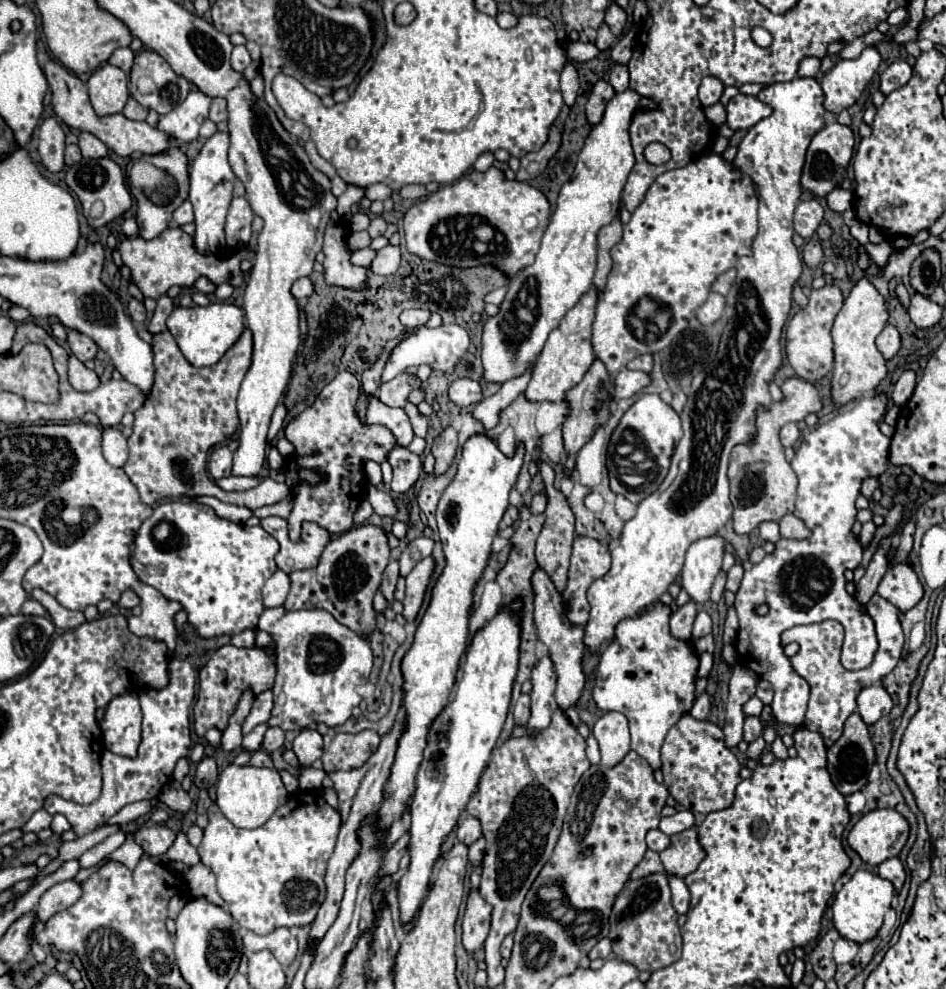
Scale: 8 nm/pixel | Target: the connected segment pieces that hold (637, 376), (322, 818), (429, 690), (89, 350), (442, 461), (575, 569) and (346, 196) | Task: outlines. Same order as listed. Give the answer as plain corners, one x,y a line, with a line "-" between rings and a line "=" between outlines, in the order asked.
623,369
621,373
615,375
615,397
619,397
619,399
633,397
641,389
645,389
647,385
651,385
651,375
649,373
=
303,793
295,799
289,799
283,807
279,807
271,815
271,819
265,825
251,831
235,827
229,819
225,819
225,815
219,811
215,803
209,807
207,815
209,815
209,825
205,829
205,837
197,847
197,851
201,863
215,873
219,895
225,901
225,909
231,911
233,919
241,927
257,935
267,935
279,927
311,925
327,895
325,869
337,843
339,825
341,825
339,813
333,807
329,807
321,795
=
477,433
467,439
463,445
463,457
459,461
459,469
443,499
437,505
437,531
445,551
445,571
437,579
437,585
431,595
431,603
427,613
423,615
411,651
403,657
403,675
405,675
405,717
407,717
407,731
403,733
397,749
395,763
391,767
389,779
389,797
377,811
379,827
389,827
405,807
409,805
413,791
415,791
415,773
423,759
423,749
427,745
427,727
431,719
439,715
443,703
447,703
461,655
465,653
467,643
467,623
469,623
469,607
471,607
471,591
477,579
481,577
487,559
491,555
491,543
497,535
499,521
509,505
511,487
517,481
519,469
523,465
525,445
519,443
517,451
507,457
501,453
497,443
489,439
485,433
=
69,331
67,343
69,343
69,347
71,347
71,353
73,353
79,361
95,359
95,355
97,355
97,343
95,343
91,337
87,337
87,335
79,333
79,331
=
449,425
433,441
433,447
431,447
431,453
435,455
435,475
441,475
449,469
449,465
453,463
455,451
457,451
457,431
=
579,537
573,541
573,555
569,567
569,581
563,593
565,609
569,605
569,621
575,625
585,625
589,619
591,605
587,601
589,585
605,575
611,567
611,555
605,543
591,537
=
348,185
345,192
337,199
337,208
340,220
349,222
352,217
351,208
364,196
364,189
355,185

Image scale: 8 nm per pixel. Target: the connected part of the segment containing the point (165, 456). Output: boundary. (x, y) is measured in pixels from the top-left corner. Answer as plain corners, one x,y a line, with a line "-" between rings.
245,329
243,335
239,337
239,341
221,357
221,361
217,365
203,367
203,369
193,367
185,359
177,341
173,339
173,335
169,331
155,335
151,347
153,347
153,355
155,355
155,383
153,383
143,407
139,407
135,411
133,435
129,437
129,459
123,465
123,471
127,473
131,483
137,487
141,501
147,503
147,505
155,505
161,499
213,495
213,497
219,497
221,501
229,501
229,503
235,503
239,507
249,507
249,509
257,509
257,507
263,507
263,505
275,505
275,503
283,501
289,495
289,487
285,483
273,481
271,477
267,477
255,489
239,491
239,493
233,495
233,493
225,493
223,489
217,489
215,481
209,479
207,469
205,469
209,449
225,443
227,439
231,439
235,435
237,427
239,427
235,399
237,399
237,393
239,393
239,385
241,385
241,381
243,381
243,377
249,369
247,363
251,363
251,351
253,351
251,331

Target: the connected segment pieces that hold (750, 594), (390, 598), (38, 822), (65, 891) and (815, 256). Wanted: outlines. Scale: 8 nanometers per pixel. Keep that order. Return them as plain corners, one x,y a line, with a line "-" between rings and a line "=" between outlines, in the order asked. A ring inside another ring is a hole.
879,393
875,397
865,397
855,403
853,409
847,409
839,413
835,419
831,419
825,425
817,425
809,433
803,435
803,441
799,449
795,451
795,459
791,461
793,471
799,477
799,487
797,487
797,503
793,515
799,517
805,527
811,531
807,539
779,539
775,543
775,551
771,555
765,555
761,563
755,563
749,571
745,571
741,587
735,597
735,609
739,613
739,635
737,635
737,655
739,663
747,665
751,671
755,671
761,679
769,681
775,691
773,699
773,717
779,723
787,725
801,725
805,719
807,711
807,699
809,699
809,683
795,675
795,671
789,665
789,659
783,655
781,647
781,633
783,627
795,627
795,625
811,625
811,623
821,623
825,619
835,619
845,627
845,641
843,641
843,653
841,653
841,663
845,669
855,671
855,669
865,669
871,665
871,659
877,651
877,639
875,639
875,629
871,623
871,617
863,611
859,611
859,603
855,603
855,597
851,597
845,591
845,571
847,569
857,569
861,565
863,549
861,543
853,535
853,523
855,523
855,499
859,497
861,481
869,475
881,475
887,469
889,463
889,437
885,437
879,431
879,421
883,419
887,411
889,399
885,393
-
767,603
769,613
767,615
757,615
753,613
755,605
=
391,559
391,563
387,565
385,573
383,573
383,581
381,581
381,587
379,591
385,595
387,599
387,605
391,607
393,601
395,601
395,585
397,585
397,577
399,577
399,563
395,559
=
41,808
33,814
33,816
28,820
27,825
24,825
21,830
23,833
37,833
37,831
49,827
49,825
51,825
51,815
47,813
45,809
=
75,879
53,885
41,897
39,907
35,909
35,913
39,917
39,923
47,923
47,919
51,919
55,913
69,909
81,895
83,895
83,885
77,883
=
811,239
805,243
803,247
803,261
809,265
809,267
817,267
823,263
823,251
821,251
821,245
819,241

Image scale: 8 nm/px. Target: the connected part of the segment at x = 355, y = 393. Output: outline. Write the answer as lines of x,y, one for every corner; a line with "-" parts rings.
343,371
319,393
317,401
303,413
295,415
285,425
285,437
293,443
293,461
299,469
315,469
323,479
315,485
299,481
293,485
293,509
287,517
289,539
301,541
301,525
305,521
317,523
331,535
345,533
353,527
353,513
367,499
365,463
383,463
389,459
391,449
397,447
393,433
383,425
363,423
355,411
361,395
361,383
355,375

